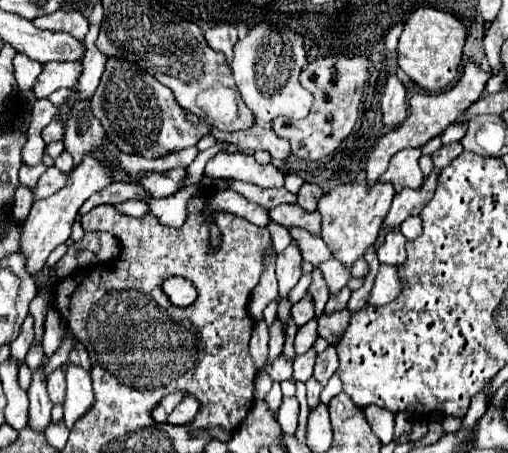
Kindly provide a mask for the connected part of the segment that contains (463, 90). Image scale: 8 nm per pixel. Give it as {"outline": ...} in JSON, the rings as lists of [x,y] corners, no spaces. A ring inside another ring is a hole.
{"outline":[[[467,62],[461,80],[459,80],[453,88],[449,88],[449,90],[445,90],[445,92],[441,92],[441,94],[413,94],[411,100],[409,100],[409,102],[411,102],[411,104],[409,104],[409,110],[411,110],[411,112],[409,112],[407,120],[405,120],[401,126],[397,126],[397,130],[391,130],[391,132],[387,132],[385,136],[379,138],[377,148],[373,150],[373,154],[371,154],[369,162],[367,162],[367,168],[365,168],[365,170],[367,170],[367,182],[369,182],[369,184],[375,184],[375,182],[379,180],[379,176],[385,174],[391,156],[397,154],[399,150],[403,150],[403,148],[421,148],[421,146],[423,146],[425,142],[429,142],[433,136],[439,136],[439,134],[441,134],[449,124],[453,124],[473,102],[479,100],[479,96],[483,94],[485,84],[487,84],[489,78],[491,78],[491,72],[483,72],[477,62]]]}

